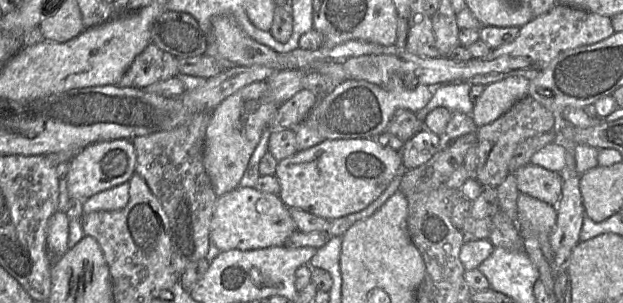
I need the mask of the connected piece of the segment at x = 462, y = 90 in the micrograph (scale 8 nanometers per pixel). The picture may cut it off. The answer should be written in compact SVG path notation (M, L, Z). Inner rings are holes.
M467 81L445 83L433 88L429 103L415 113L423 122L427 114L435 108L444 107L451 112L461 112L471 115L474 103L469 98L471 84Z

